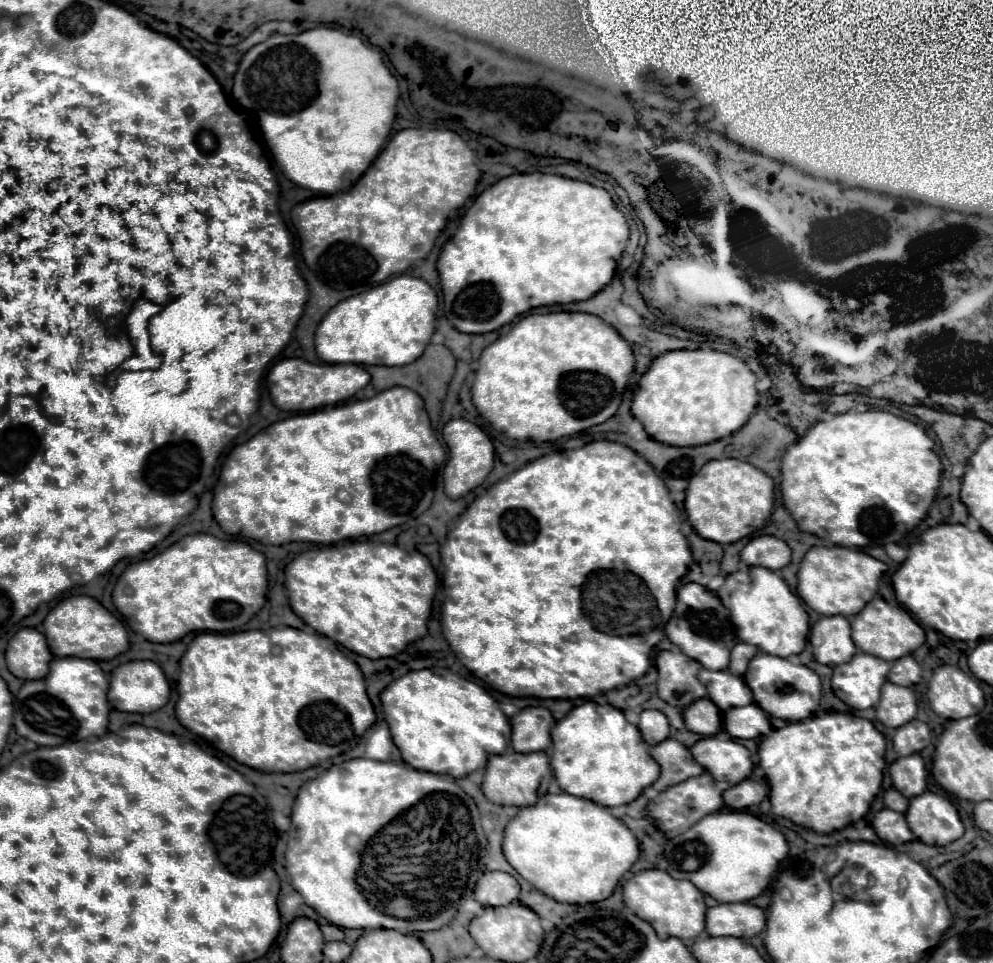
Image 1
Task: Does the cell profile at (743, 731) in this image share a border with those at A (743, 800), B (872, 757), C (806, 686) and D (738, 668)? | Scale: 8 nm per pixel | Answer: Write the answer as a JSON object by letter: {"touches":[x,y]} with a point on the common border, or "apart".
{"A":"apart","B":{"touches":[767,735]},"C":{"touches":[762,708]},"D":"apart"}

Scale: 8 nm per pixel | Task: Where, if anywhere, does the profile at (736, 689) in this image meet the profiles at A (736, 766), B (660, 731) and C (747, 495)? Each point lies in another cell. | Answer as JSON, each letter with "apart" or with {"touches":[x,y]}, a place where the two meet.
{"A":"apart","B":"apart","C":"apart"}

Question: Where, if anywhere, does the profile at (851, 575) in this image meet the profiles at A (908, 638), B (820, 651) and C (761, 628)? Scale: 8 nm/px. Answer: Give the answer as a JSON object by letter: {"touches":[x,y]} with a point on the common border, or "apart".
{"A":{"touches":[863,607]},"B":{"touches":[835,614]},"C":{"touches":[798,596]}}

